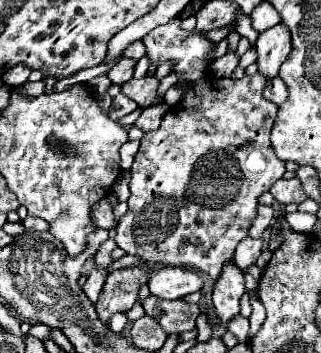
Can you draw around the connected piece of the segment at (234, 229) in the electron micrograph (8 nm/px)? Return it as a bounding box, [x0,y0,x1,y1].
[114,19,286,279]

